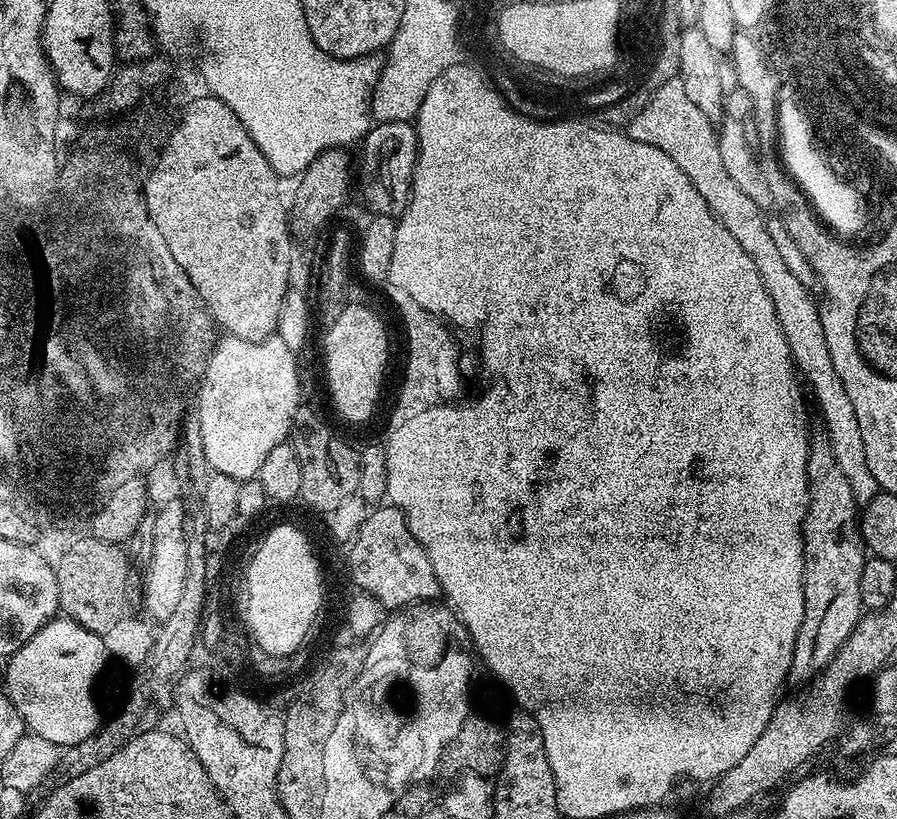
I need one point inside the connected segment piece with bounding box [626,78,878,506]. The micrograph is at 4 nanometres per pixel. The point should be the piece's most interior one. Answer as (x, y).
(669, 120)

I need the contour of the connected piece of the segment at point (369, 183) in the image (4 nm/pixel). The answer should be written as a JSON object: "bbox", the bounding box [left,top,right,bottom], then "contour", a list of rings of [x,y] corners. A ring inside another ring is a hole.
{"bbox":[358,120,418,218],"contour":[[[381,120],[373,123],[363,140],[359,141],[358,192],[369,208],[378,216],[399,218],[406,210],[412,175],[418,158],[418,138],[415,123],[407,120]]]}

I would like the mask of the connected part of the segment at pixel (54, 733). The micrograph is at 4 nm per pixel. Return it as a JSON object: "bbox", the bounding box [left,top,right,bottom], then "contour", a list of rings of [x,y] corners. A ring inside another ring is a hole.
{"bbox":[2,618,110,749],"contour":[[[53,618],[46,626],[42,626],[42,630],[38,630],[38,634],[34,634],[34,638],[30,638],[30,642],[26,642],[26,646],[7,657],[8,669],[4,672],[2,687],[8,691],[18,714],[22,714],[29,733],[40,735],[61,749],[66,749],[90,738],[101,728],[102,717],[96,705],[96,679],[107,660],[110,660],[109,645],[103,635],[92,633],[72,619]]]}

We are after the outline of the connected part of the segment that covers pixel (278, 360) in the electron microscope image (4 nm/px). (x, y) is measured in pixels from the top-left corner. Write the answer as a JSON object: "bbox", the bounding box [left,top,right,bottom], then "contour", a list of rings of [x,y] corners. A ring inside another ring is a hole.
{"bbox":[198,334,297,480],"contour":[[[276,334],[266,340],[228,340],[223,343],[216,359],[212,360],[208,383],[198,391],[200,397],[200,445],[204,451],[205,465],[212,472],[230,474],[235,480],[254,480],[259,477],[266,454],[280,444],[280,437],[288,427],[289,416],[296,404],[296,380],[293,369],[297,357],[286,348]]]}

